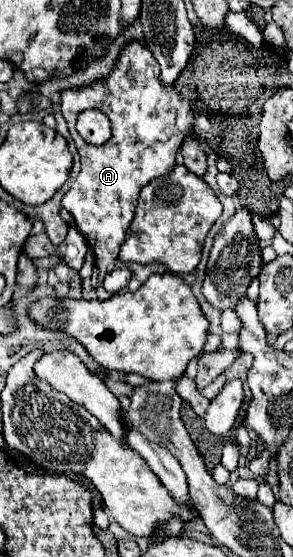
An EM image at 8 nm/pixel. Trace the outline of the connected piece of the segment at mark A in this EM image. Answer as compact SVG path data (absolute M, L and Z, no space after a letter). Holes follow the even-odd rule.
M130 41L122 47L114 69L98 81L92 81L88 87L64 89L60 93L62 115L68 123L70 135L78 145L82 159L82 169L74 181L76 187L62 197L62 207L74 215L76 227L86 237L88 245L94 249L94 259L98 267L98 299L108 299L108 293L102 287L104 275L116 267L128 267L132 279L124 291L136 291L150 275L164 275L166 269L160 263L154 265L126 265L120 261L118 251L124 245L128 223L134 219L134 209L140 197L140 189L162 175L168 175L176 165L176 153L186 131L194 125L194 113L190 103L180 97L174 85L160 81L160 67L150 55L150 51L140 41ZM82 109L100 109L112 123L112 137L104 145L86 143L76 131L76 117Z

